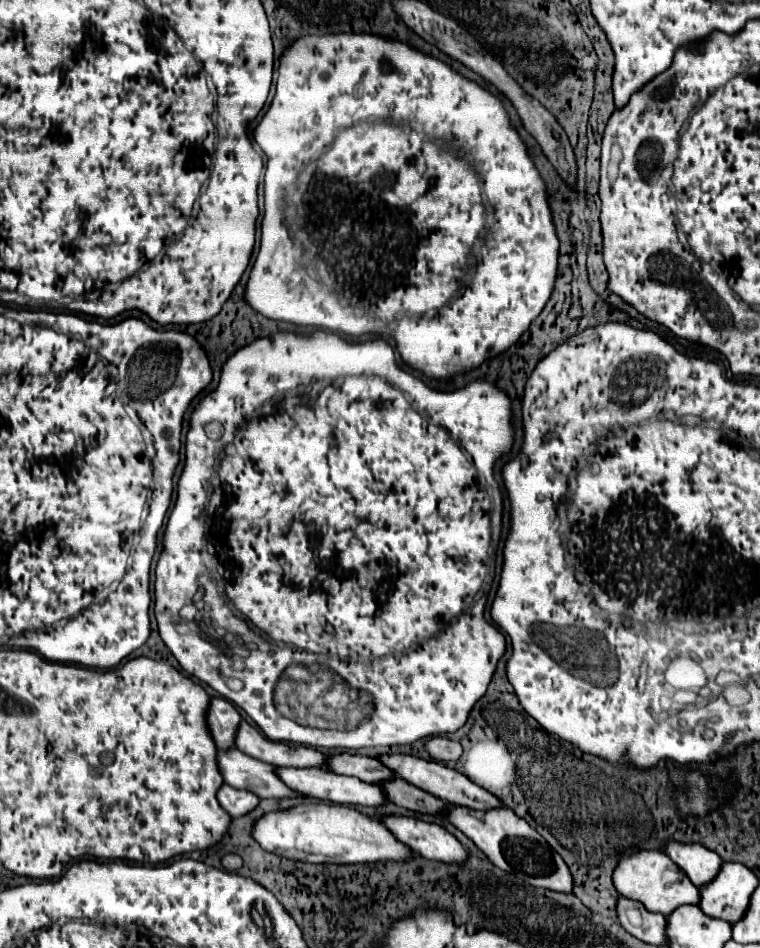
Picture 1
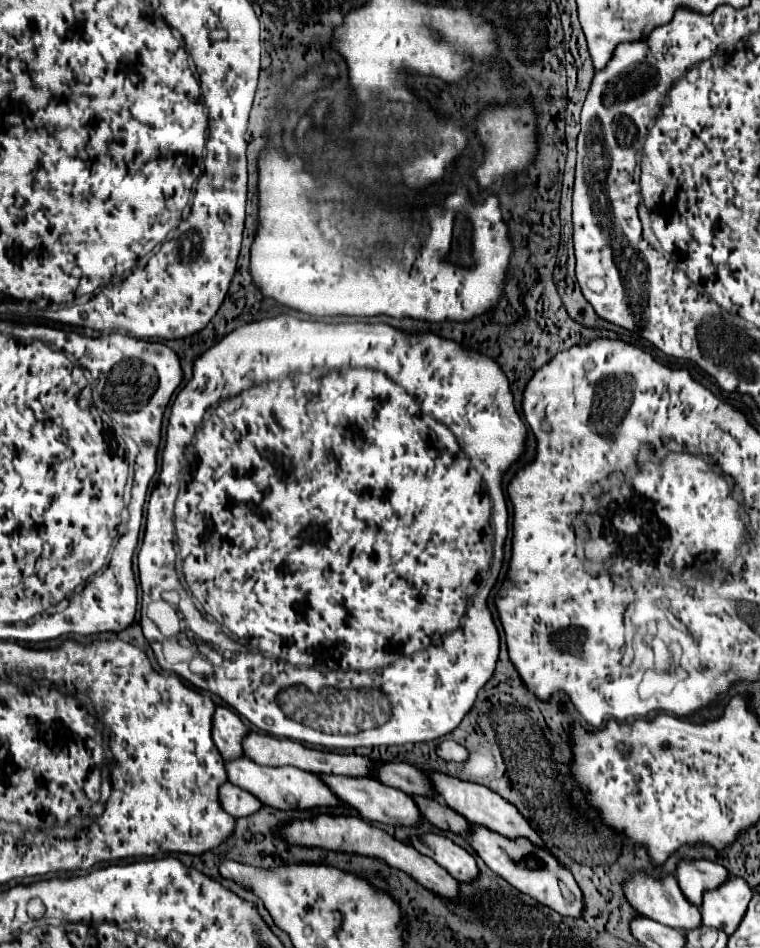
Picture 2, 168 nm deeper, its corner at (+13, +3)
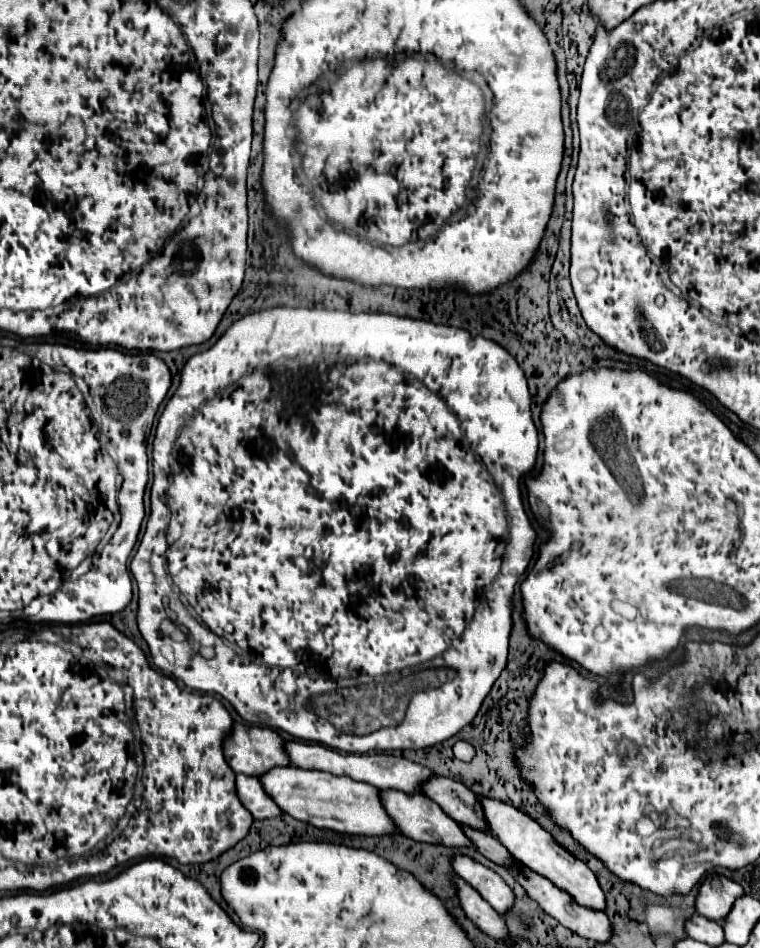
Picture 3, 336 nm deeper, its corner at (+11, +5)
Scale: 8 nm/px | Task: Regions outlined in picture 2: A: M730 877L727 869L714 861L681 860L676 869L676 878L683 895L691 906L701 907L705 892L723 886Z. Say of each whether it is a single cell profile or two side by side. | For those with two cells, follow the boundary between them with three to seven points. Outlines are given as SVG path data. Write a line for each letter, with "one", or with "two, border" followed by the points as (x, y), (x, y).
A: one

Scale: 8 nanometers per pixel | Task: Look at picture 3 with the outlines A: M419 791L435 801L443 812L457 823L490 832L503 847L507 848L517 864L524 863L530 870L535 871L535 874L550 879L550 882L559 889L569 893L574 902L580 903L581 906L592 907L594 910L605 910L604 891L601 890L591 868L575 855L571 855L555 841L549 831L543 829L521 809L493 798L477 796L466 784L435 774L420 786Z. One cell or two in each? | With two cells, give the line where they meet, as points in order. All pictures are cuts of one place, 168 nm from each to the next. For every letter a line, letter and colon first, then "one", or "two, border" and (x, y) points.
A: two, border (478, 796), (477, 798), (488, 830)

